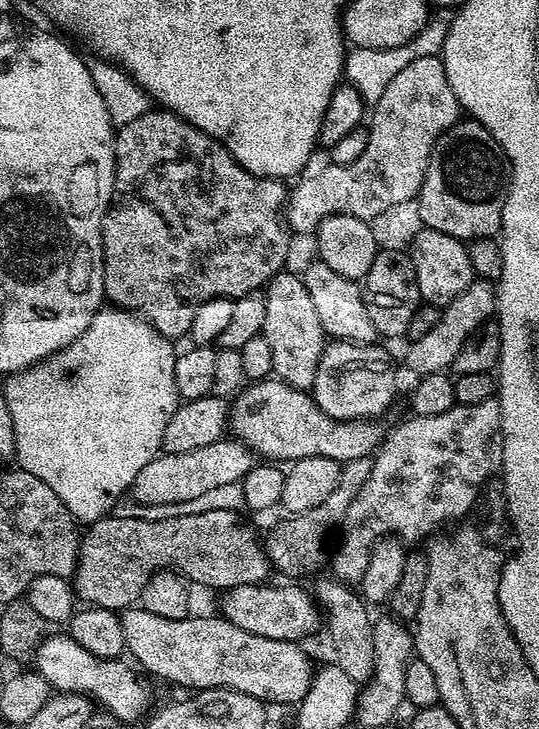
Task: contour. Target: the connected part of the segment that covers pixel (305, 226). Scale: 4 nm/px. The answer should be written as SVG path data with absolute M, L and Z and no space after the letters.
M430 56L428 58L418 58L414 62L410 62L410 66L404 67L402 70L398 70L398 74L394 74L393 80L390 82L390 86L386 86L386 90L382 90L382 98L378 98L374 101L373 110L370 112L370 127L368 128L368 141L366 142L366 150L362 150L362 158L355 160L353 164L333 164L329 163L328 168L324 168L321 172L316 172L313 176L305 175L303 178L295 181L296 189L293 187L288 193L286 201L286 223L293 233L296 232L308 232L308 234L315 233L317 226L327 218L327 216L333 216L334 214L350 214L354 218L362 218L363 220L370 221L376 214L382 212L382 210L389 209L390 206L395 206L400 202L406 202L407 200L415 200L420 194L420 187L422 182L426 178L426 166L430 162L430 154L434 150L434 142L440 135L445 132L450 126L454 126L457 120L461 119L462 109L458 98L454 94L454 90L450 90L450 82L446 78L446 70L444 69L444 61L440 56Z

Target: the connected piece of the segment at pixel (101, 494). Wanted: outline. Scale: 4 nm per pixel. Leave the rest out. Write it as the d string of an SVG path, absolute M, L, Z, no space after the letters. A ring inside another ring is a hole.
M115 306L101 307L100 311L94 314L90 326L70 346L58 350L52 356L47 356L44 360L39 360L36 364L31 364L28 368L23 368L21 372L13 372L7 377L4 384L2 399L8 407L10 422L12 423L12 442L14 445L14 460L23 471L34 474L34 478L40 478L62 498L66 510L72 515L72 519L81 525L87 526L109 515L116 504L116 499L120 495L127 493L131 489L134 478L138 476L138 470L146 466L161 451L164 434L166 432L166 422L176 412L182 403L181 396L175 386L175 362L178 355L177 349L172 349L173 341L169 337L158 334L154 326L150 326L148 321L131 311L117 308Z

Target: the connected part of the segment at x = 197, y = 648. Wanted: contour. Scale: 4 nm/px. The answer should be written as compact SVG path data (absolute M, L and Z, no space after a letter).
M139 606L123 609L120 612L120 621L127 655L132 655L131 659L141 669L144 667L150 675L157 676L160 680L169 680L172 684L181 684L184 688L192 688L188 690L233 688L265 702L273 700L276 704L299 705L312 681L314 665L312 666L311 658L300 649L301 645L297 641L258 638L258 634L250 634L234 626L234 622L224 619L219 614L196 615L190 614L181 620L171 620L158 618L158 614L150 614Z

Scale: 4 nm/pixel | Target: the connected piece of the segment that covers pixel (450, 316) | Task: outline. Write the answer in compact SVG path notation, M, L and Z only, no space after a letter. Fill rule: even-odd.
M473 279L466 290L441 309L439 322L432 326L426 334L415 337L410 342L412 344L406 350L407 366L416 376L447 371L454 358L458 356L462 343L478 326L487 323L495 315L495 311L495 287L489 281Z

